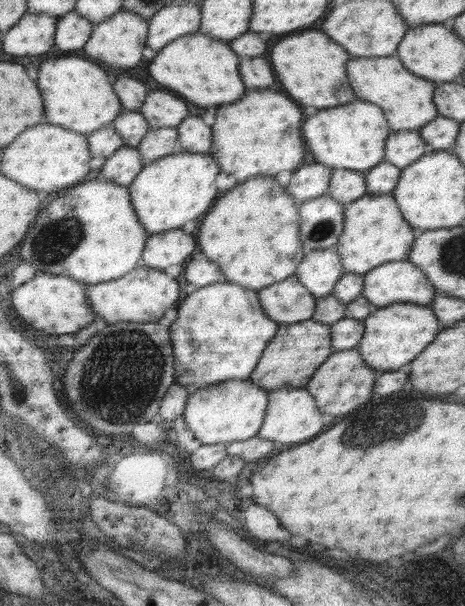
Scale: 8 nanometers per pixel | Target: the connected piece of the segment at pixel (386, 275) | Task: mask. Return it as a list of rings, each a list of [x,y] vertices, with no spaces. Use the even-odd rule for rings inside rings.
[[[405,259],[385,263],[367,272],[364,275],[364,288],[361,296],[367,299],[367,303],[371,303],[376,308],[397,303],[412,303],[429,307],[437,293],[423,271]]]

